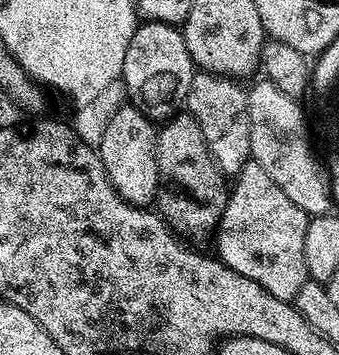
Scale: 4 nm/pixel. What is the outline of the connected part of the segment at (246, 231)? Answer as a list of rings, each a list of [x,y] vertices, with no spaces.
[[[246,161],[227,194],[227,206],[213,234],[214,252],[218,260],[237,271],[237,275],[261,283],[261,287],[265,287],[269,295],[277,295],[277,299],[294,302],[297,291],[301,291],[309,279],[305,267],[308,220],[309,214],[301,211],[301,207],[269,179],[261,163]]]

